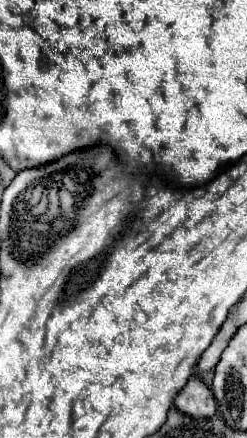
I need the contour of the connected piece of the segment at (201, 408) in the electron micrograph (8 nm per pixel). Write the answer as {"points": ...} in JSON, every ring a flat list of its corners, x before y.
{"points":[[192,374,190,382,176,394,174,404,178,410,192,416,212,416,216,412,216,400,202,376]]}

